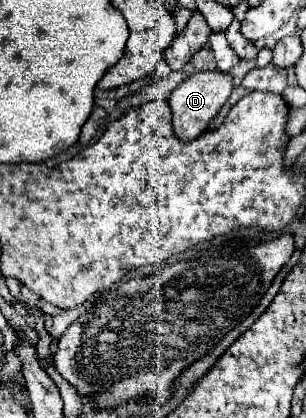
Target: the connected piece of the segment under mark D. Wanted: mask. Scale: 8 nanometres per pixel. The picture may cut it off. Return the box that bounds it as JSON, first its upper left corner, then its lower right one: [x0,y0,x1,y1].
[168,72,234,142]

